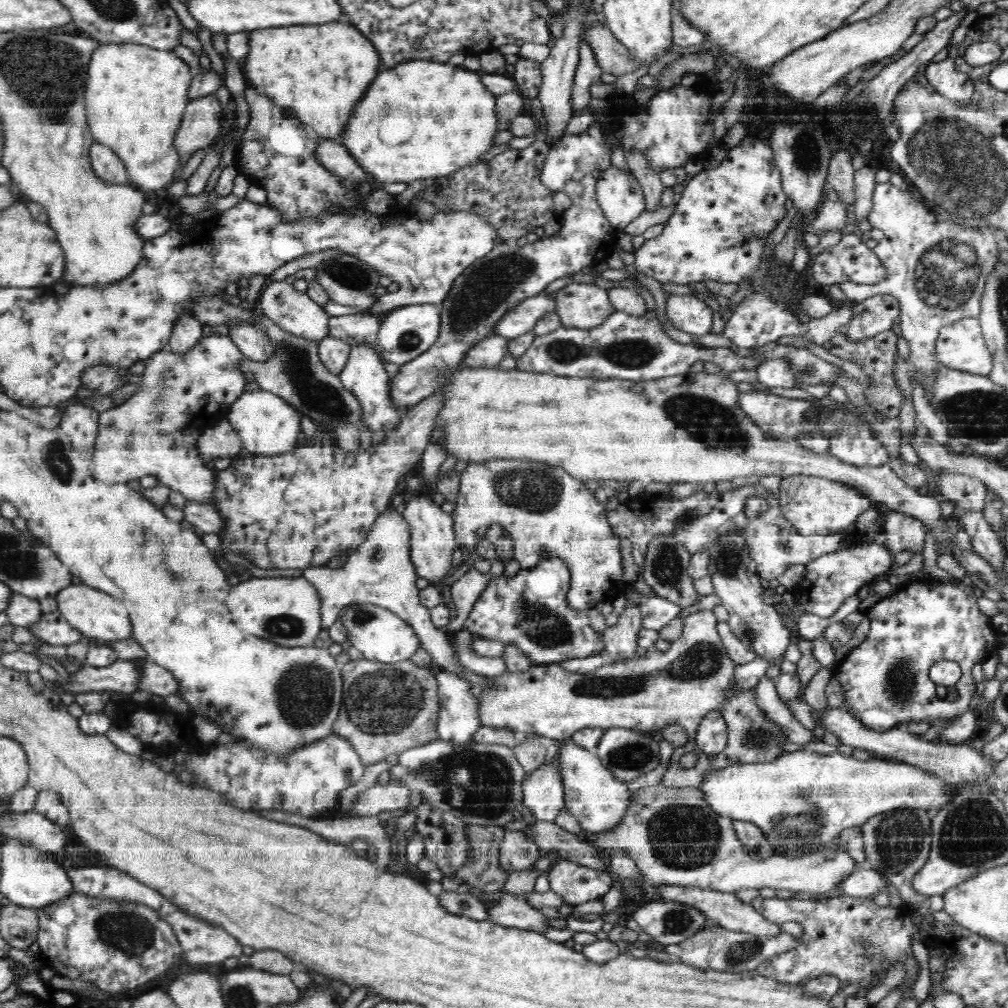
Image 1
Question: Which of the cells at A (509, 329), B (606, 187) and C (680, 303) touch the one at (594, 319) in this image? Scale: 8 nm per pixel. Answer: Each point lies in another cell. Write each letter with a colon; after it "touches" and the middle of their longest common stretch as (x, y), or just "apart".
A: touches (555, 305)
B: apart
C: apart

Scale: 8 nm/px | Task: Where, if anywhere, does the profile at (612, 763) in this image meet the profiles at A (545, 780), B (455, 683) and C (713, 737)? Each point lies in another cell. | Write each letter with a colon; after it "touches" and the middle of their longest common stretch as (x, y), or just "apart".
A: apart
B: apart
C: apart

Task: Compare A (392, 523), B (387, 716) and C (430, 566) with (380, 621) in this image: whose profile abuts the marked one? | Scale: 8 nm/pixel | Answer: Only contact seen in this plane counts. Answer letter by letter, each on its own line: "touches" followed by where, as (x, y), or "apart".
A: touches (391, 611)
B: touches (385, 662)
C: apart

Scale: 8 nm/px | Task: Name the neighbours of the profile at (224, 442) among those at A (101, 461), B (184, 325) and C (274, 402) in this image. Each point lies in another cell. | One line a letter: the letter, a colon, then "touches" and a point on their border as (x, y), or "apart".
A: touches (199, 449)
B: apart
C: touches (235, 433)

